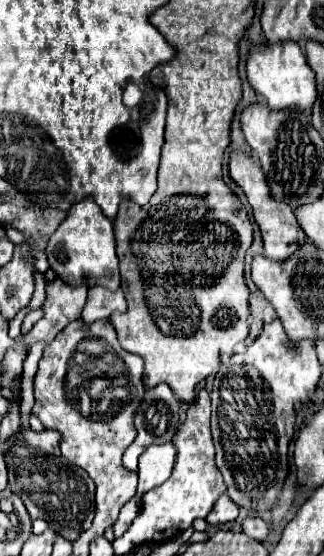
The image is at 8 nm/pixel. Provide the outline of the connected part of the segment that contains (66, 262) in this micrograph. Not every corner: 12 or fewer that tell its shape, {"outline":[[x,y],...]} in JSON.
{"outline":[[75,204],[47,244],[69,286],[119,288],[113,222]]}

